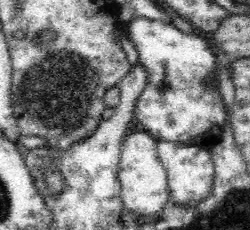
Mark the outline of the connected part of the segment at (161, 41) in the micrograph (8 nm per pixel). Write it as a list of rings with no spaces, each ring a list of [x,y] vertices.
[[[146,17],[130,19],[122,33],[134,44],[147,75],[147,84],[140,92],[134,111],[145,131],[158,141],[207,149],[216,145],[232,113],[224,107],[218,92],[218,51],[212,51],[210,43],[200,35],[186,35],[172,24]]]

